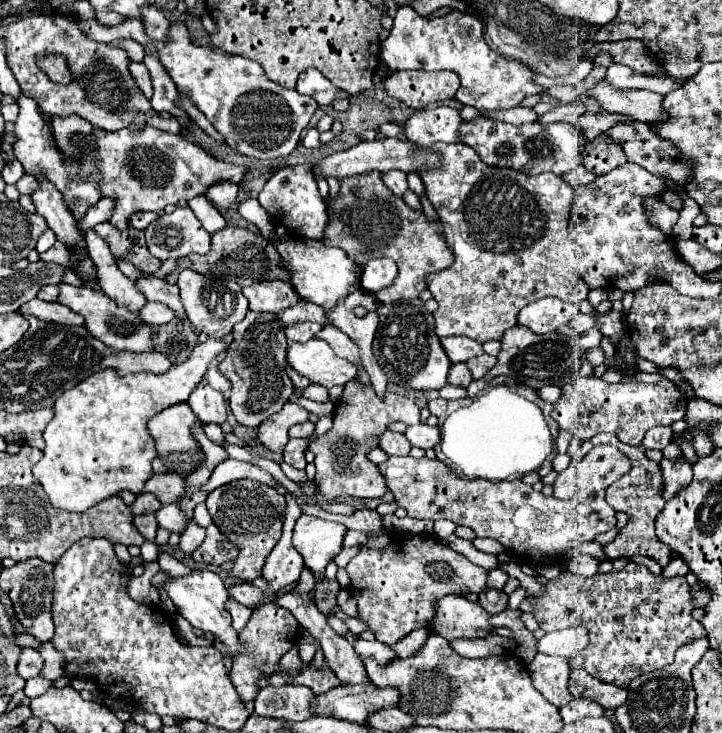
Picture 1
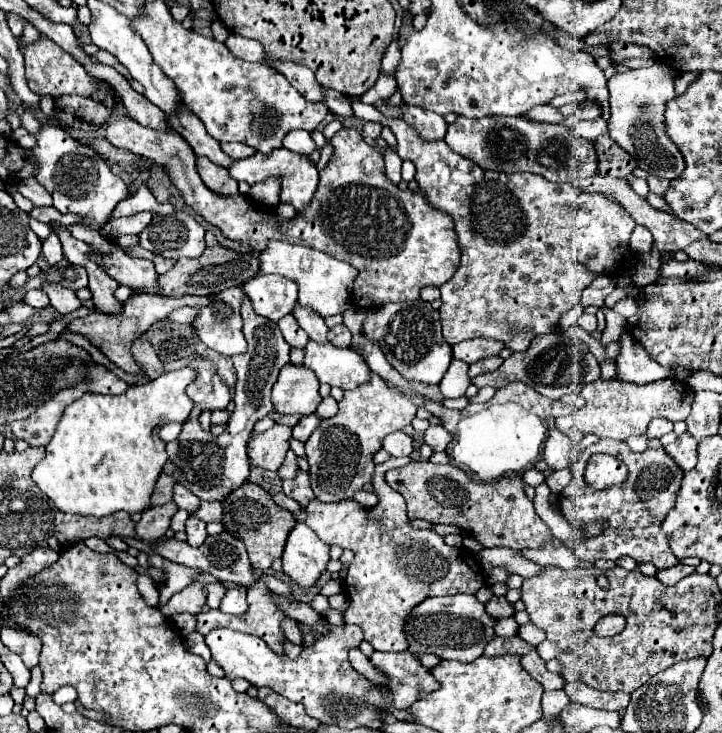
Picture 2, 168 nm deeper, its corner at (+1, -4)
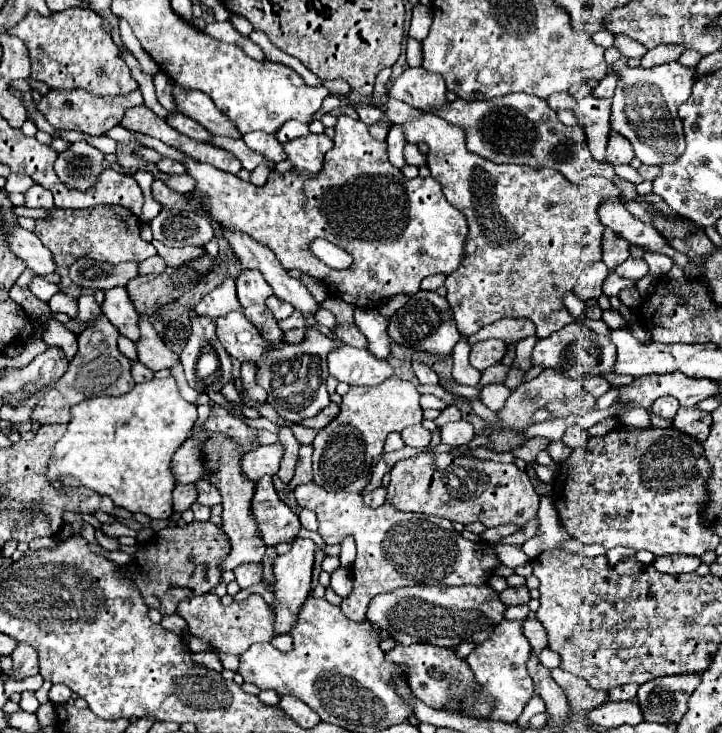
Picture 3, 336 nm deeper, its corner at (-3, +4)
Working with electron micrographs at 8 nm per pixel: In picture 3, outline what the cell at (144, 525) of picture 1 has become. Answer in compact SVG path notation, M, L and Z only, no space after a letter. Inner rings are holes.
M193 484L175 486L175 490L173 490L173 514L179 514L179 512L191 508L195 498L197 498L197 492L195 492Z

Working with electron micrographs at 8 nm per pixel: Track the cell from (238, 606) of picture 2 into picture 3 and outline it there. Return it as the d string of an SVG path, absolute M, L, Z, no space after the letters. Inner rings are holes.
M241 564L241 566L237 566L233 572L235 572L235 580L241 586L241 590L259 582L261 580L261 570L263 570L261 564Z

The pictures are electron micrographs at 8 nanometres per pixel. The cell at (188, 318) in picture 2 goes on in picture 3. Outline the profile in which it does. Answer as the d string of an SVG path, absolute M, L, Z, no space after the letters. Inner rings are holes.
M227 278L219 288L209 292L207 296L201 298L201 302L195 306L195 312L199 316L225 316L227 312L241 310L237 304L237 294L235 294L235 280Z

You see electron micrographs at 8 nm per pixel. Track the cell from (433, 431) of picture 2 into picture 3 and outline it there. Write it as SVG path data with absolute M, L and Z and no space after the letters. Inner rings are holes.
M467 420L449 422L443 428L439 428L439 434L441 434L441 444L447 444L447 446L463 446L475 438L473 426Z

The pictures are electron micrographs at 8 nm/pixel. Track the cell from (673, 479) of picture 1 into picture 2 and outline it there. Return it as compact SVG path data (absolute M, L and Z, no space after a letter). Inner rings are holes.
M681 434L677 436L677 440L673 444L669 444L665 450L669 452L669 456L685 470L689 472L695 464L697 464L697 440L691 434Z

